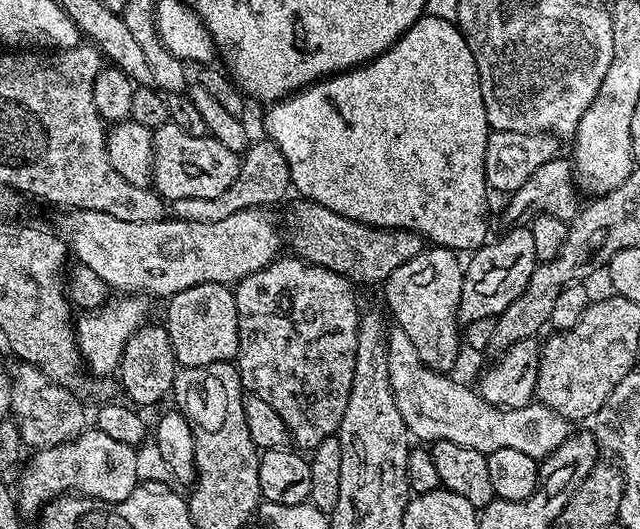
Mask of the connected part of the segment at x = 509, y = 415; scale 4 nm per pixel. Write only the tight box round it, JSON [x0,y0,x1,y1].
[388,324,572,461]

